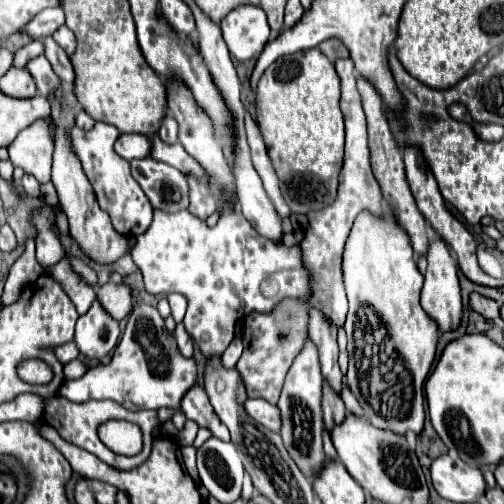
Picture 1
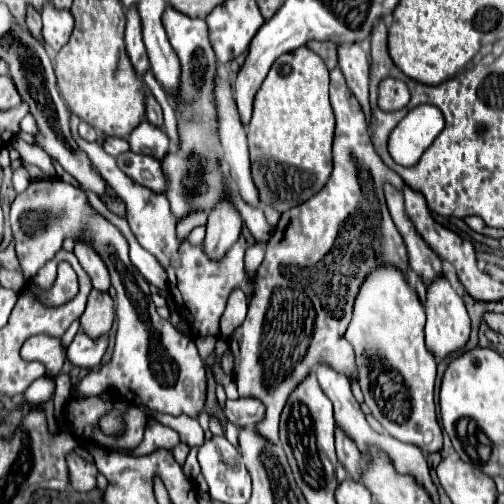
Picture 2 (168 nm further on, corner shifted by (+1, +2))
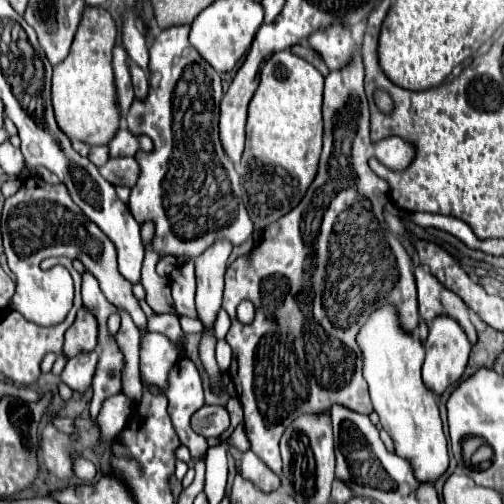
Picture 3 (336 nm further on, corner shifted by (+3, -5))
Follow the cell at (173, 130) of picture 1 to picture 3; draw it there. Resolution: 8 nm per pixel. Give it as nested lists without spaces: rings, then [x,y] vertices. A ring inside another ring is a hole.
[[[129,61],[129,73],[131,73],[131,83],[135,89],[135,97],[143,99],[147,95],[147,71],[143,71],[137,65],[131,65]]]

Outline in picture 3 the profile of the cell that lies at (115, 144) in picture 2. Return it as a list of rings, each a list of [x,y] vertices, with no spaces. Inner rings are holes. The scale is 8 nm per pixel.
[[[91,147],[89,151],[89,161],[93,161],[97,167],[105,165],[105,161],[109,159],[109,153],[107,153],[107,147]]]

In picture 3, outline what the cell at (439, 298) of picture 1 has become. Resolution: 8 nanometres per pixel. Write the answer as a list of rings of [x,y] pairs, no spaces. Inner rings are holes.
[[[445,315],[433,319],[433,323],[429,327],[429,337],[425,343],[425,363],[423,363],[425,387],[433,395],[443,395],[447,391],[447,387],[451,387],[453,383],[457,383],[461,379],[461,375],[467,367],[469,351],[471,351],[471,343],[465,337],[465,333],[461,331],[461,327],[457,325],[457,321],[453,321],[451,317],[445,317]]]

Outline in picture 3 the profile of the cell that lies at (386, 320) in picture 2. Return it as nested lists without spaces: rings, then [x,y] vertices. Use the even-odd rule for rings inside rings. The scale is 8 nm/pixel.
[[[387,305],[367,319],[357,335],[357,343],[363,353],[363,377],[369,385],[375,413],[381,417],[381,427],[393,439],[397,455],[409,459],[417,481],[435,483],[447,471],[449,455],[437,401],[421,379],[425,355],[421,341],[399,327],[395,309]]]

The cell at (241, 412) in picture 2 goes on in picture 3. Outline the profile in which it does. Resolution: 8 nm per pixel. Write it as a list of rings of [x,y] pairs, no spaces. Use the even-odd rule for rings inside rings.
[[[203,405],[201,411],[193,415],[191,427],[205,439],[219,437],[229,429],[229,413],[223,405]]]

